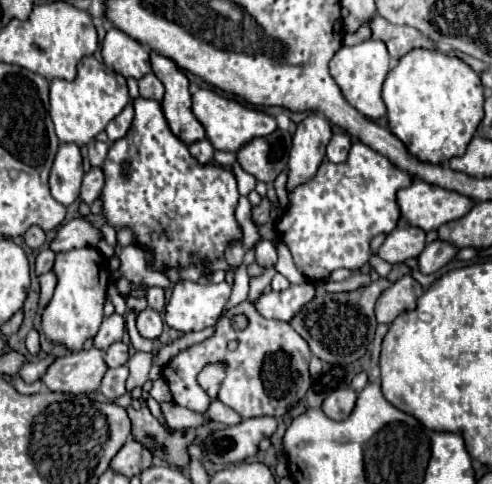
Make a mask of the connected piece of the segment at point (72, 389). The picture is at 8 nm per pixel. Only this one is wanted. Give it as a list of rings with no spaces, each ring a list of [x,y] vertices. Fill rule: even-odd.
[[[92,346],[56,358],[56,362],[44,374],[42,382],[48,390],[54,392],[86,394],[100,386],[102,374],[106,370],[108,366],[104,362],[104,350]]]

